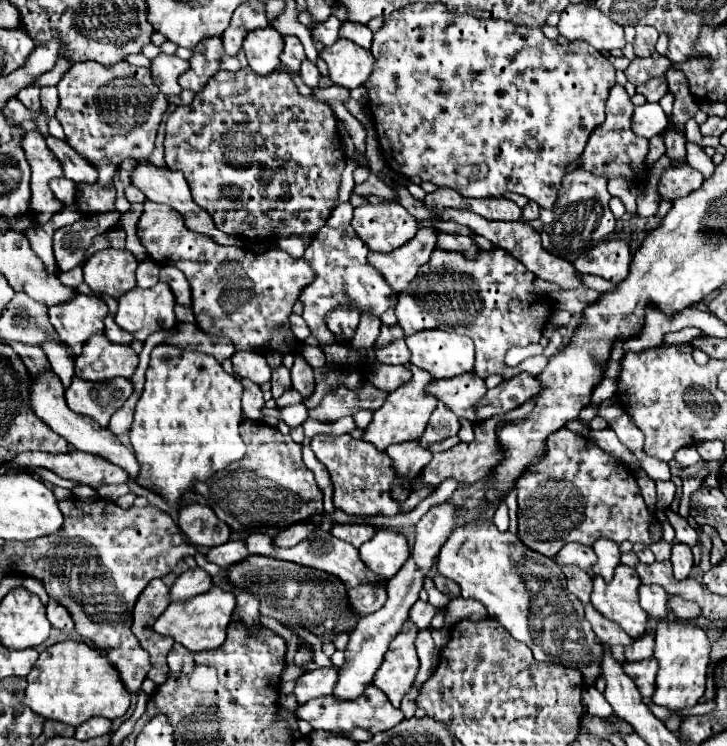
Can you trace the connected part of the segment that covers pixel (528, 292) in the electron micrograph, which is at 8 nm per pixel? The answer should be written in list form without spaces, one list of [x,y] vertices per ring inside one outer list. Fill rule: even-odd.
[[[501,248],[483,252],[475,262],[457,252],[435,250],[425,268],[421,268],[419,276],[421,278],[417,278],[405,292],[397,296],[395,314],[399,318],[399,326],[405,330],[405,336],[441,326],[441,330],[455,330],[457,334],[471,336],[475,342],[475,370],[481,378],[491,374],[513,378],[521,372],[539,376],[543,372],[547,358],[529,358],[515,368],[503,362],[511,346],[529,346],[539,342],[543,326],[549,322],[549,300],[533,290],[531,282],[535,276],[517,258],[509,256]],[[437,292],[441,292],[445,298],[441,298],[441,304],[431,304]]]

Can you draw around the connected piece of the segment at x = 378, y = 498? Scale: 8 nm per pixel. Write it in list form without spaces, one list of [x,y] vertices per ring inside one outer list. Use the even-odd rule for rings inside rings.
[[[317,434],[311,440],[311,450],[327,466],[331,474],[335,486],[333,502],[337,508],[345,510],[347,514],[361,514],[361,516],[373,516],[373,514],[395,516],[397,512],[401,512],[401,502],[395,502],[391,498],[391,486],[399,476],[387,452],[377,452],[373,444],[355,440],[351,434],[341,436]]]

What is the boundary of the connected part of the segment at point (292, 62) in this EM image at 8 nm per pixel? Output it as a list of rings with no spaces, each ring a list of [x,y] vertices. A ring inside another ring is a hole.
[[[285,36],[285,50],[281,54],[281,62],[289,66],[291,72],[299,72],[303,58],[305,58],[305,52],[303,52],[301,40],[297,36]]]

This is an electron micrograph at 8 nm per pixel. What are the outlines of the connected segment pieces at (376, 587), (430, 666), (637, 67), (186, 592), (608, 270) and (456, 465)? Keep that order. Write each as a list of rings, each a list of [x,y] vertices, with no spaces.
[[[359,584],[355,588],[349,588],[349,602],[353,604],[353,610],[359,616],[367,616],[379,610],[385,604],[385,600],[385,584]]]
[[[431,628],[419,630],[417,640],[415,640],[415,646],[417,646],[419,660],[421,660],[421,668],[419,668],[419,674],[417,674],[415,682],[413,682],[413,688],[421,688],[421,686],[429,680],[429,676],[433,674],[433,670],[435,670],[437,664],[439,664],[439,650],[437,650],[435,644],[433,644]]]
[[[653,54],[649,58],[635,58],[629,68],[625,70],[625,76],[631,84],[645,84],[653,78],[661,78],[667,74],[669,66],[673,66],[673,62],[663,56],[663,54]]]
[[[195,568],[195,570],[187,570],[181,576],[177,576],[173,586],[169,588],[169,596],[171,600],[189,600],[197,594],[211,590],[211,586],[213,586],[211,576],[205,570]]]
[[[623,240],[601,242],[575,260],[575,268],[579,272],[595,274],[615,284],[625,280],[625,276],[629,274],[629,264],[631,264],[631,254],[629,246]]]
[[[483,422],[481,424],[475,424],[475,440],[473,442],[459,442],[455,444],[451,450],[447,452],[441,452],[441,454],[433,454],[433,460],[425,466],[421,478],[431,484],[431,486],[437,486],[441,484],[445,478],[453,476],[455,480],[459,480],[461,484],[473,484],[477,482],[479,478],[483,478],[491,468],[495,468],[505,456],[505,450],[501,448],[499,440],[495,434],[487,434],[483,430]]]

